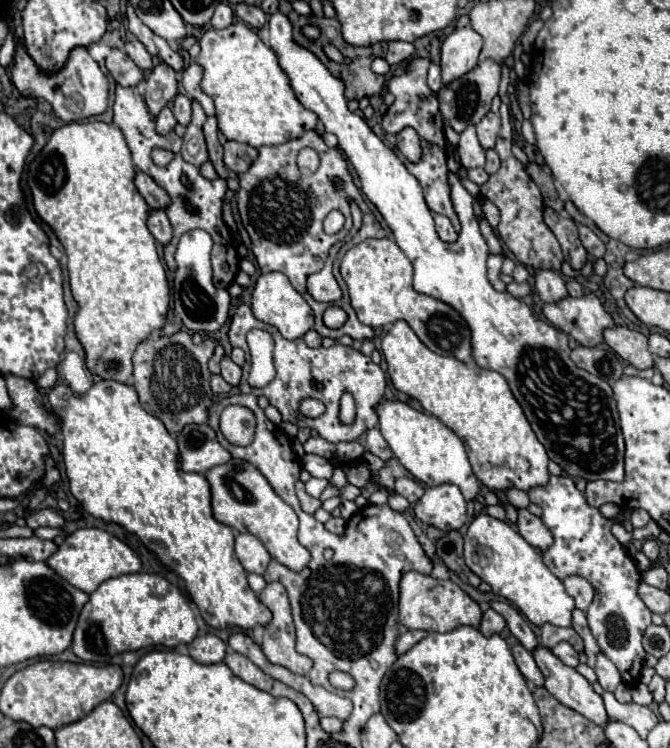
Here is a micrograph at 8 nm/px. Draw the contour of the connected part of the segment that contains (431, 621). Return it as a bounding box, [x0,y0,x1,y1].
[400,571,482,633]

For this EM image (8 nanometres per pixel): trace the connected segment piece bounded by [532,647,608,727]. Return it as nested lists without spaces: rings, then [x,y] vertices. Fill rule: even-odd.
[[[536,647],[532,651],[538,669],[542,671],[546,683],[544,687],[566,707],[578,711],[586,719],[596,725],[604,725],[608,721],[602,697],[594,693],[592,685],[572,667],[564,665],[550,649]]]

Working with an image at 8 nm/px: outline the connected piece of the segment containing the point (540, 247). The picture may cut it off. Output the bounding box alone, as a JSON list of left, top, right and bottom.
[480,143,562,273]

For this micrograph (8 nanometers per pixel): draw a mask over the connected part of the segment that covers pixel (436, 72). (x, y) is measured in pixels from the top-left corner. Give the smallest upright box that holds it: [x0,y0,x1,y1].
[428,65,444,93]

